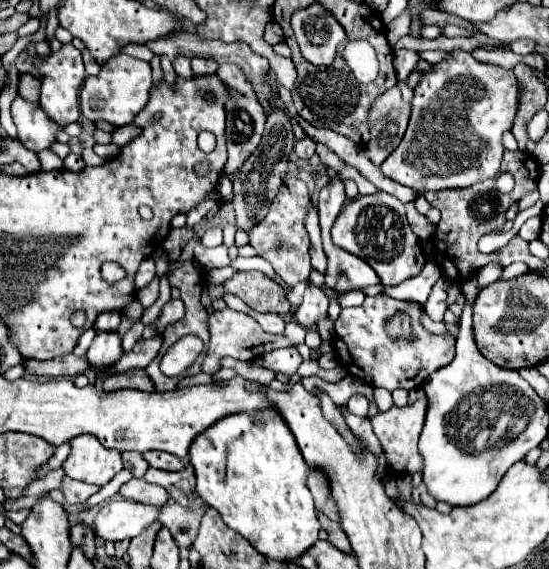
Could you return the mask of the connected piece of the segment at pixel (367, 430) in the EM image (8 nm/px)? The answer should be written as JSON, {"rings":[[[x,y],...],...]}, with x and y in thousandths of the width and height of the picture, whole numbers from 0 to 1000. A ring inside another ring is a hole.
{"rings":[[[614,712],[614,719],[625,726],[625,733],[628,733],[628,743],[636,747],[636,754],[647,761],[647,764],[654,764],[658,772],[665,772],[668,775],[668,782],[679,789],[679,796],[694,796],[694,782],[690,782],[690,775],[683,772],[683,761],[676,757],[676,740],[668,736],[668,733],[650,733],[650,729],[643,729],[639,722],[625,722],[625,715],[628,712]]]}

